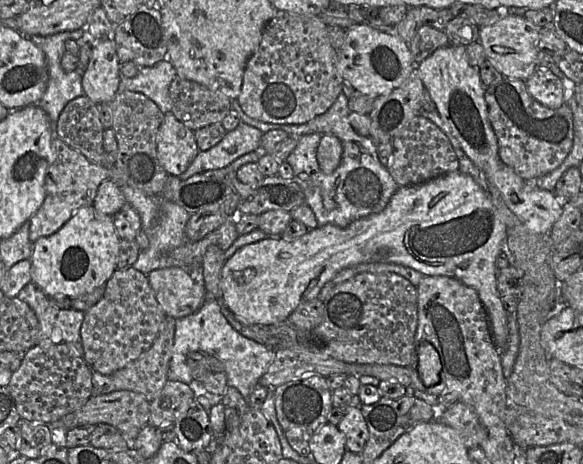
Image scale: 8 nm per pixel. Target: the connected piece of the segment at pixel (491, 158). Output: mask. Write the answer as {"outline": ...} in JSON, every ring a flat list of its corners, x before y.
{"outline":[[449,44,441,47,416,67,440,117,450,127,465,154,498,189,509,210,529,231,548,234,562,214,563,201,554,192,536,186,535,181,523,179,501,161,498,140,488,116,486,89,481,82,479,69,469,61,466,46]]}

